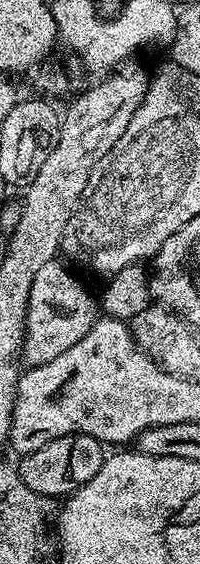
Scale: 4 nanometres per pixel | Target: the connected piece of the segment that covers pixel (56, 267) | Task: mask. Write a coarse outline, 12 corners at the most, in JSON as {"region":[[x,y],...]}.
{"region":[[63,259],[30,286],[22,353],[37,368],[82,342],[97,297]]}

